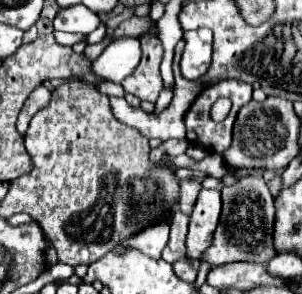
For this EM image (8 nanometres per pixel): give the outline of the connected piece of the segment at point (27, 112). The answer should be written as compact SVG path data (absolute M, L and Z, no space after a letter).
M40 84L36 90L32 90L32 94L28 96L28 102L24 102L22 112L20 112L20 116L18 116L18 132L20 132L20 134L26 134L26 128L28 128L30 120L32 120L32 116L34 116L40 108L44 108L44 106L48 104L48 100L50 100L50 90L48 90L46 86Z

